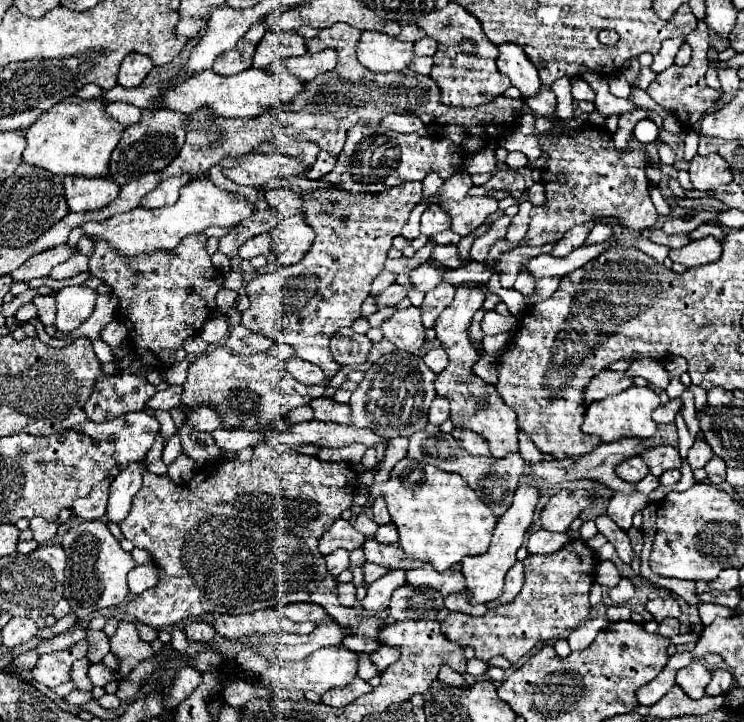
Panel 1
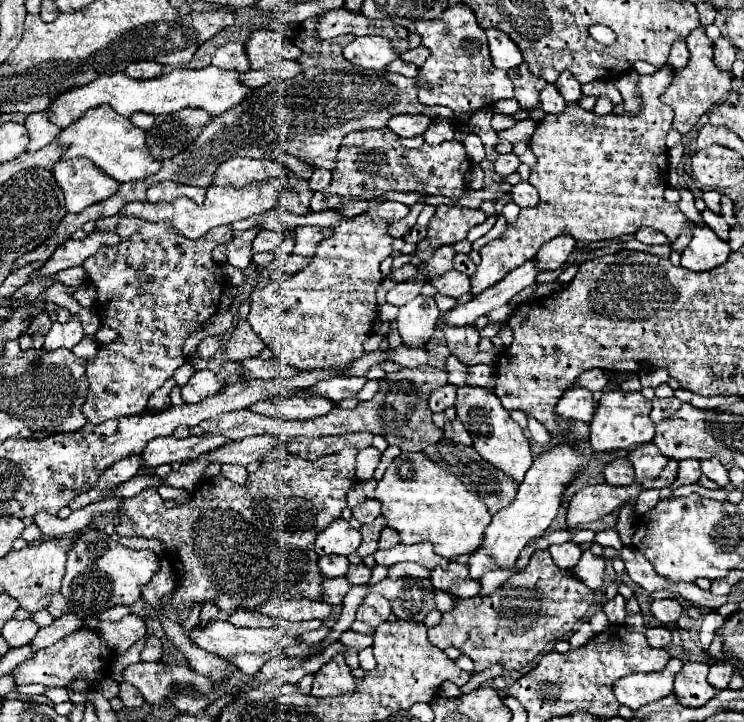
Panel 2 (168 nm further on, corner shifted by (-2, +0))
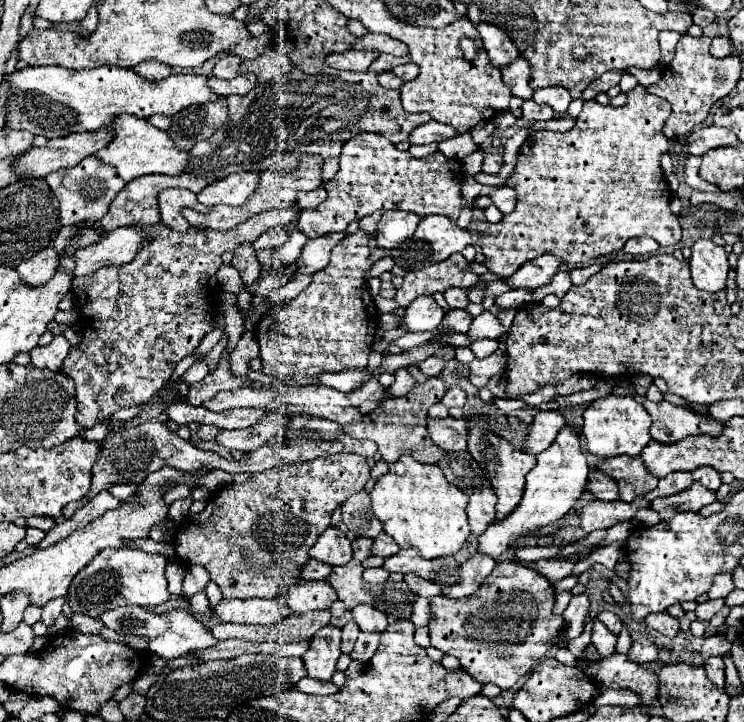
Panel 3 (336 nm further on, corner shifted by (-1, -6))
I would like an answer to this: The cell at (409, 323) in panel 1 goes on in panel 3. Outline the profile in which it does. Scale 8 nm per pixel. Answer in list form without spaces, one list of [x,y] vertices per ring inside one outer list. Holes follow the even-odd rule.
[[[423,296],[407,306],[403,324],[407,332],[427,332],[435,330],[443,318],[445,318],[443,308],[431,296]]]

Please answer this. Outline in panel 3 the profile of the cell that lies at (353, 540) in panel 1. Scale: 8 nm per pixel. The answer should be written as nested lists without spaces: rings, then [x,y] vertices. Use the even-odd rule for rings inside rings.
[[[331,526],[317,538],[309,556],[333,566],[345,566],[353,556],[351,540],[339,528]]]

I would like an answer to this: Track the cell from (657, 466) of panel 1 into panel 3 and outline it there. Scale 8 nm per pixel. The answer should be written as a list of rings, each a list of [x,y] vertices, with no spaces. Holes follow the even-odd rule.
[[[639,456],[607,458],[599,462],[597,468],[607,472],[611,478],[615,476],[615,480],[619,482],[619,500],[625,500],[625,502],[631,502],[637,496],[647,494],[659,482],[655,480],[655,476],[651,476],[651,472],[647,472],[647,468],[643,468],[643,460],[639,460]]]

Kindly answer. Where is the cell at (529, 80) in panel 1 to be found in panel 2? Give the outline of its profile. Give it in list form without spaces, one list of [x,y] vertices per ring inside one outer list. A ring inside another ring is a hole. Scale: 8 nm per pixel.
[[[488,28],[486,30],[486,36],[488,36],[488,46],[490,46],[490,56],[492,56],[492,64],[500,70],[510,70],[510,68],[516,68],[520,66],[524,60],[522,60],[522,54],[520,54],[520,48],[500,30],[492,30]]]

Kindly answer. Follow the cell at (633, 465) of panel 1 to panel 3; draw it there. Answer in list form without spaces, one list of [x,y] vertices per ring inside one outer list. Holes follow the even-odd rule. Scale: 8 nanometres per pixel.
[[[601,470],[589,472],[589,482],[587,482],[585,490],[593,492],[597,500],[605,500],[605,502],[611,502],[611,500],[619,498],[619,484],[615,484],[615,480],[609,478]]]

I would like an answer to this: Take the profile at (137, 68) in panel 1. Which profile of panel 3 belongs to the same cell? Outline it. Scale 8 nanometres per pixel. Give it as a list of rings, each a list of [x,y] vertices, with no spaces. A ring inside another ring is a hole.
[[[151,60],[151,62],[143,62],[143,64],[135,66],[133,72],[137,72],[139,76],[143,76],[143,78],[147,78],[151,82],[157,82],[157,80],[167,78],[171,74],[171,68],[167,64],[161,64],[161,62]]]

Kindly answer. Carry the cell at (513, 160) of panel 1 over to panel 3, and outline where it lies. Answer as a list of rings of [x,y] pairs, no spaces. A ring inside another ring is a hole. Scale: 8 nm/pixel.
[[[485,154],[485,158],[483,158],[483,172],[485,174],[497,174],[499,170],[501,170],[501,166],[503,166],[503,158],[501,158],[501,154]]]

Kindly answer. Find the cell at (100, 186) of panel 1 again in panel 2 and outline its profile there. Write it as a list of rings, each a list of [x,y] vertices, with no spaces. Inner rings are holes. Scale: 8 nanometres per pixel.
[[[88,158],[62,160],[54,166],[52,174],[64,192],[66,210],[72,214],[82,212],[118,190],[118,182],[102,170],[96,170]]]

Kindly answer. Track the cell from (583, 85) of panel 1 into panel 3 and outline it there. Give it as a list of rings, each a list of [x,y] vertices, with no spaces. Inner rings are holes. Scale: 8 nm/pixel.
[[[551,86],[551,88],[541,88],[533,94],[533,100],[539,102],[539,104],[549,104],[557,114],[565,114],[567,108],[569,108],[569,102],[571,102],[571,96],[569,92],[565,92],[565,88],[559,88],[559,86]]]

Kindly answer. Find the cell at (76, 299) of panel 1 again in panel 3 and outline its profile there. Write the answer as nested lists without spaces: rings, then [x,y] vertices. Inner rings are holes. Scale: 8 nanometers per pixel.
[[[53,336],[53,342],[47,346],[37,346],[29,352],[31,364],[37,368],[49,368],[49,370],[59,370],[63,360],[69,354],[69,342],[65,336]]]

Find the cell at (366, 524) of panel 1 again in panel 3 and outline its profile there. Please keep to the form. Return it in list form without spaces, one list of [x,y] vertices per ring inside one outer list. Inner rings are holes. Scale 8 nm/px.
[[[365,490],[343,502],[343,522],[357,536],[375,538],[383,530],[381,522],[373,516],[371,500]]]

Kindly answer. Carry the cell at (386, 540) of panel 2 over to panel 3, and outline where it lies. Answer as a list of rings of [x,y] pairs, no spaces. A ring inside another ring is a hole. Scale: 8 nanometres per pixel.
[[[381,532],[375,542],[373,542],[373,556],[381,556],[381,558],[389,558],[393,554],[399,552],[399,546],[395,544],[395,540],[391,540],[391,536],[387,536],[385,532]]]

